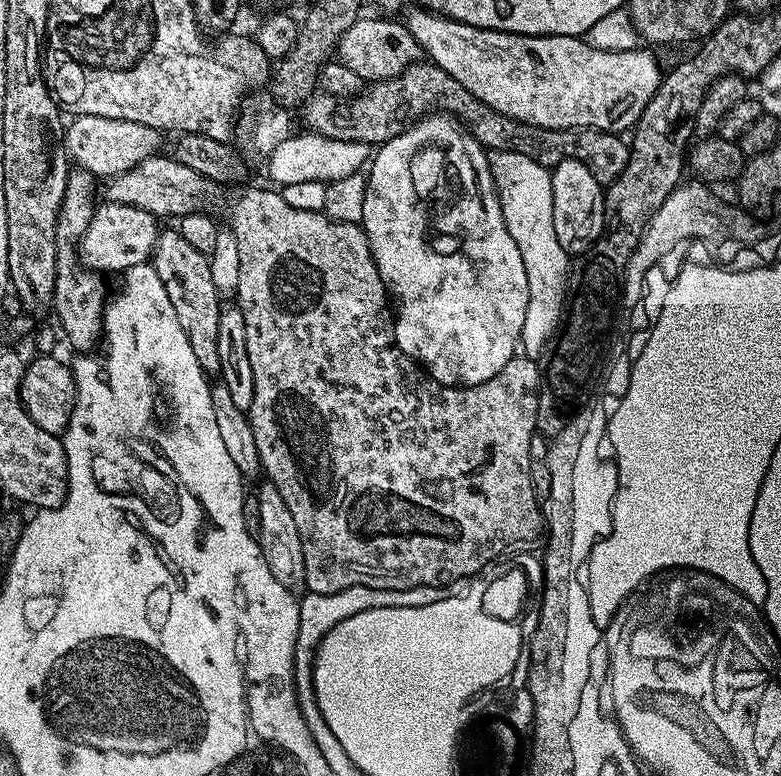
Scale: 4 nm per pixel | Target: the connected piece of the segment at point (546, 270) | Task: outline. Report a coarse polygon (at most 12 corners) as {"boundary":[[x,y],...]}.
{"boundary":[[489,151],[504,225],[526,266],[522,352],[566,312],[570,257],[554,234],[552,174]]}

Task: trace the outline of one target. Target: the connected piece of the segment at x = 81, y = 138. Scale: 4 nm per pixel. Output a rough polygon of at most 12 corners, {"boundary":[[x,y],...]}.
{"boundary":[[76,116],[67,155],[118,177],[157,151],[153,129]]}

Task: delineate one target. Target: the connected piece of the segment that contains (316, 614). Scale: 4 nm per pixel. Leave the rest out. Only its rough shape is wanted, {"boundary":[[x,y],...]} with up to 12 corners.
{"boundary":[[350,586],[299,597],[296,688],[312,684],[324,636],[379,608],[417,608],[454,594],[448,586],[382,590]]}

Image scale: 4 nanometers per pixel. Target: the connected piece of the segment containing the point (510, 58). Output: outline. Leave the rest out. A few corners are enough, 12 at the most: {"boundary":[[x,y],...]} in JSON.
{"boundary":[[427,10],[425,57],[539,128],[631,129],[660,64]]}

